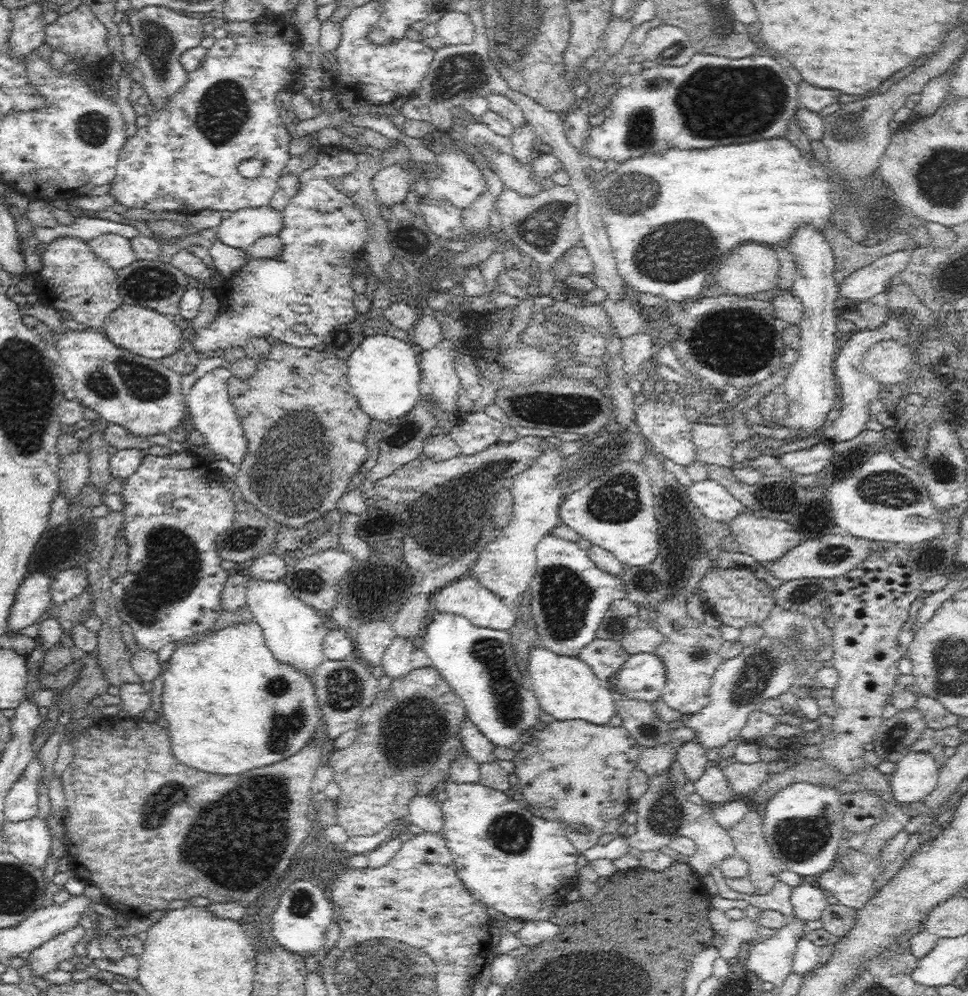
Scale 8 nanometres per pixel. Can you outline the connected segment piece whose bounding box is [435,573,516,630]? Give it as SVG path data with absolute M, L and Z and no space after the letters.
M471 573L466 574L436 592L436 607L442 614L454 613L467 618L474 626L490 627L494 630L508 630L514 626L516 609L504 599L482 586Z

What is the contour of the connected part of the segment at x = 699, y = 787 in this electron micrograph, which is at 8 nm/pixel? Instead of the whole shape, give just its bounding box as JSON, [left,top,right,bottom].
[694,761,736,803]

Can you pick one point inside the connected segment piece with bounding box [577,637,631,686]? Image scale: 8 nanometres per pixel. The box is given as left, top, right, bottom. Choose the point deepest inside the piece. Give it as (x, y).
(605, 657)

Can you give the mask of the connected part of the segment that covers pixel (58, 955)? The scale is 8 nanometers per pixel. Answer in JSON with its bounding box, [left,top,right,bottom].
[26,924,85,977]

